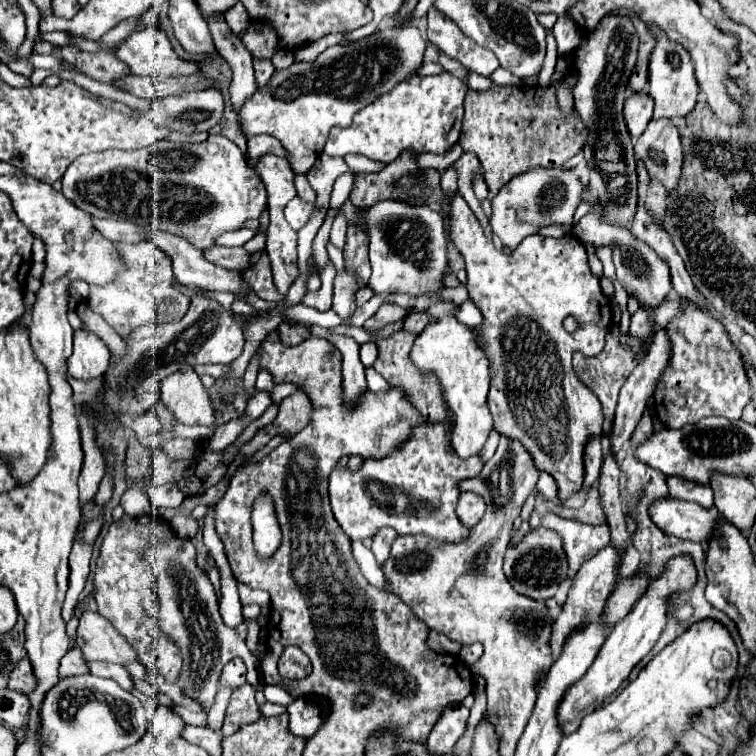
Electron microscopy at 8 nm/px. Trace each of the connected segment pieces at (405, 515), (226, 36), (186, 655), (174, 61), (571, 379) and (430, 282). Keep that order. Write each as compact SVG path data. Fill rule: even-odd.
M424 424L416 426L412 438L402 444L396 452L382 460L364 460L360 472L348 472L348 468L336 466L330 474L330 506L336 522L352 540L372 538L380 526L392 526L398 534L428 534L436 540L460 542L468 536L470 528L460 526L456 518L456 502L458 502L458 482L466 478L474 478L480 474L484 462L480 456L462 460L456 458L454 452L448 452L448 424Z
M220 18L220 22L208 22L212 30L212 38L216 42L218 54L230 64L232 68L232 84L230 84L230 96L236 110L244 104L244 98L248 94L256 92L254 82L254 70L252 70L252 54L246 50L246 46L232 34L226 20Z
M156 528L152 532L150 544L152 548L148 548L142 558L150 564L156 578L154 592L160 602L156 624L180 648L182 670L180 670L178 682L182 684L184 694L190 696L194 702L198 702L202 712L208 712L218 692L218 680L220 680L222 668L234 658L244 660L248 684L252 684L256 690L262 690L264 682L258 672L258 658L246 648L246 642L244 642L246 624L228 628L222 622L218 614L218 602L216 602L212 582L208 580L208 576L204 576L204 572L196 564L196 550L192 542L176 534L168 536L160 528Z
M150 21L148 27L151 28L134 32L116 50L116 58L130 68L130 74L168 78L198 72L194 62L186 62L176 56L168 36L160 30L158 21Z
M456 194L450 200L450 240L466 260L468 296L484 318L484 322L474 328L474 334L478 336L476 342L482 346L490 360L488 408L492 410L494 418L492 430L510 440L520 440L522 446L530 452L536 470L548 472L556 480L558 500L564 502L582 488L584 446L592 434L600 436L604 424L600 400L578 380L572 370L572 352L580 350L586 356L596 356L602 352L604 336L612 324L610 300L604 296L598 276L592 276L588 268L588 258L582 242L570 234L562 238L530 235L520 243L516 252L505 254L484 234L476 216L472 210L468 210L468 204L460 198L460 194ZM566 316L576 316L580 320L578 332L568 334L562 328Z
M344 202L340 212L346 212L348 222L364 220L368 226L368 256L372 266L368 286L376 292L376 296L370 302L354 310L354 314L348 320L348 326L362 326L390 294L418 296L442 288L440 276L448 266L448 236L444 230L444 220L438 212L430 210L428 206L410 206L402 202L382 202L372 206L364 214L358 214L352 204Z

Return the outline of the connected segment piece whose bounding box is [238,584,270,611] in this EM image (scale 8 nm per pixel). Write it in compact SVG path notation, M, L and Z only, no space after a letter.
M238 584L238 590L240 590L240 602L242 602L242 604L260 604L262 610L269 610L270 598L268 598L266 592L262 592L262 590L252 590L252 588L240 586L240 584Z

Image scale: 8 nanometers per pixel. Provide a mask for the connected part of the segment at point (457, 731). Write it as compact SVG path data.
M462 704L448 706L428 736L428 750L432 750L432 754L452 752L458 738L466 732L468 716L470 708Z

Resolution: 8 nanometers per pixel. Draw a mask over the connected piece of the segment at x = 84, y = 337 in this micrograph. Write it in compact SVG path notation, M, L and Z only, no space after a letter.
M74 330L74 352L66 360L68 376L90 380L100 378L108 368L110 352L104 340L100 340L94 332Z

